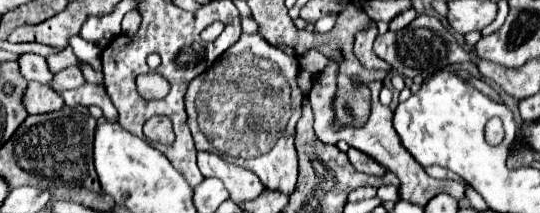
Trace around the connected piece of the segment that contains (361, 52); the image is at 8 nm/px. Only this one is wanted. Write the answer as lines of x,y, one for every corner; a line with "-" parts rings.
371,21
371,27
367,27
367,31
359,31
359,35
355,35
355,43
353,43
353,53
359,59
359,63
365,69
383,69
383,71
391,71
391,65
385,63
383,59
379,59
373,53
373,41
377,37
377,27
375,21

